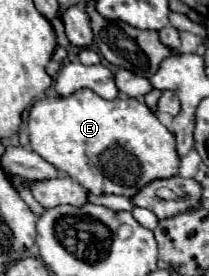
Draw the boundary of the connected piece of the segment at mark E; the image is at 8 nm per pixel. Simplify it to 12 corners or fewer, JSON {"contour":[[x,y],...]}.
{"contour":[[91,89],[29,111],[35,153],[133,199],[181,165],[143,101]]}

